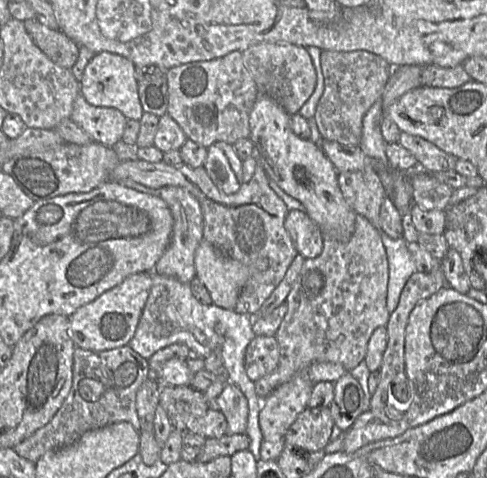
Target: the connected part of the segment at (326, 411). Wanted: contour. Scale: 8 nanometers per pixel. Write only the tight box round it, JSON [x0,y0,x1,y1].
[285,407,334,452]

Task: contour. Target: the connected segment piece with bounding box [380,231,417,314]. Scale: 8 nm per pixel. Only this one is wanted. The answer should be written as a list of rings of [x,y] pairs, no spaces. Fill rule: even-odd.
[[[384,231],[380,232],[380,234],[386,250],[389,267],[386,304],[388,312],[391,314],[398,306],[400,295],[406,282],[417,270],[407,248],[407,242],[403,237],[393,239]]]

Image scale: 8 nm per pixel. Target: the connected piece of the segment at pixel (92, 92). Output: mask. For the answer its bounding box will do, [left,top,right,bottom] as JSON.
[80,52,144,121]

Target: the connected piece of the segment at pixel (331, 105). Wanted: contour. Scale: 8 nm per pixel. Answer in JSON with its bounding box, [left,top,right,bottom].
[313,50,394,147]

